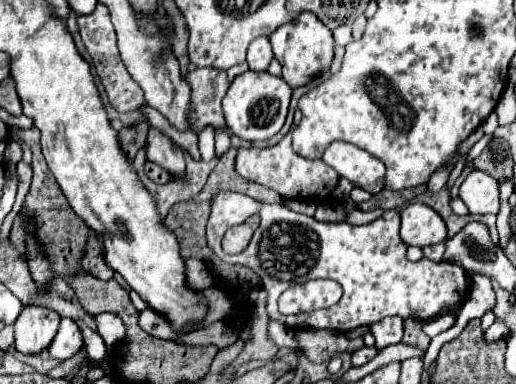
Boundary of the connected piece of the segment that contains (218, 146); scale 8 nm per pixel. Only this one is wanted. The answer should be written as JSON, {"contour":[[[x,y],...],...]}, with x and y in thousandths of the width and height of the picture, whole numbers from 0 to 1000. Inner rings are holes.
{"contour":[[[426,336],[417,349],[417,393],[428,409],[448,383],[446,346],[442,336]]]}

